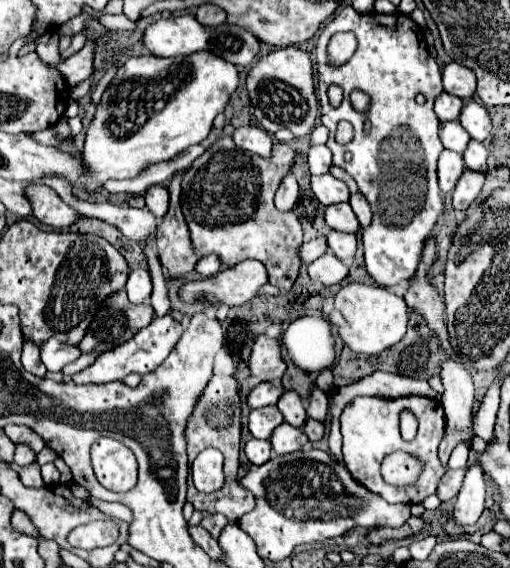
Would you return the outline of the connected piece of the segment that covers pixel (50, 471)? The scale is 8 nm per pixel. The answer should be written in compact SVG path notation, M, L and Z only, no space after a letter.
M45 464L45 466L41 466L41 476L43 476L43 482L47 486L51 486L51 484L59 482L60 472L53 464Z

